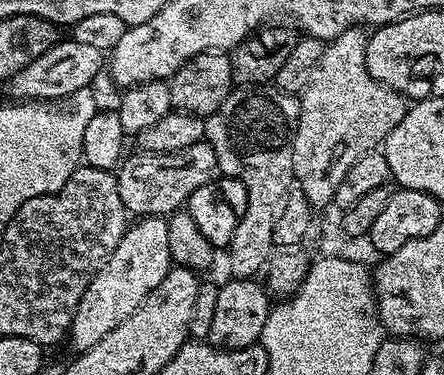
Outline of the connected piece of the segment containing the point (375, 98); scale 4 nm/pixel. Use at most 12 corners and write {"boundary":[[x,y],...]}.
{"boundary":[[367,33],[329,41],[300,94],[292,166],[315,206],[396,130],[405,96]]}

